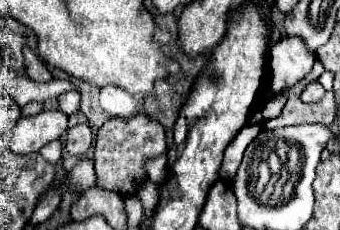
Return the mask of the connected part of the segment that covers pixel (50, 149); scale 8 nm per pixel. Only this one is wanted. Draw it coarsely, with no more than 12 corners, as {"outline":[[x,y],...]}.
{"outline":[[54,140],[41,148],[49,164],[62,158],[62,143]]}

